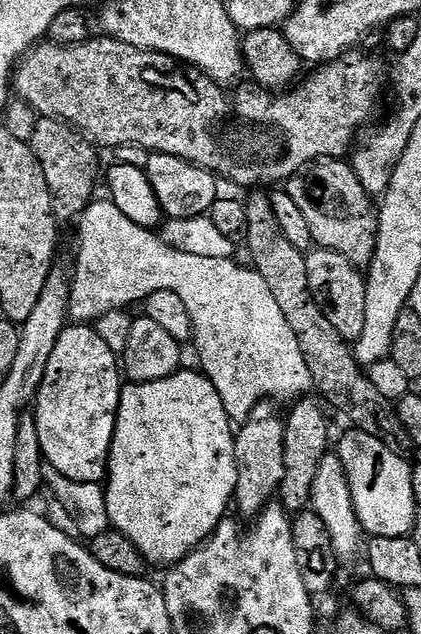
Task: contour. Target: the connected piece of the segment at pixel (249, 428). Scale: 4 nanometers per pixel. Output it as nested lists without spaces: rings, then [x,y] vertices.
[[[272,400],[261,401],[253,408],[253,414],[240,422],[235,433],[235,467],[237,468],[237,492],[235,509],[248,519],[256,519],[265,506],[274,500],[283,479],[283,439],[285,417],[276,409]]]

